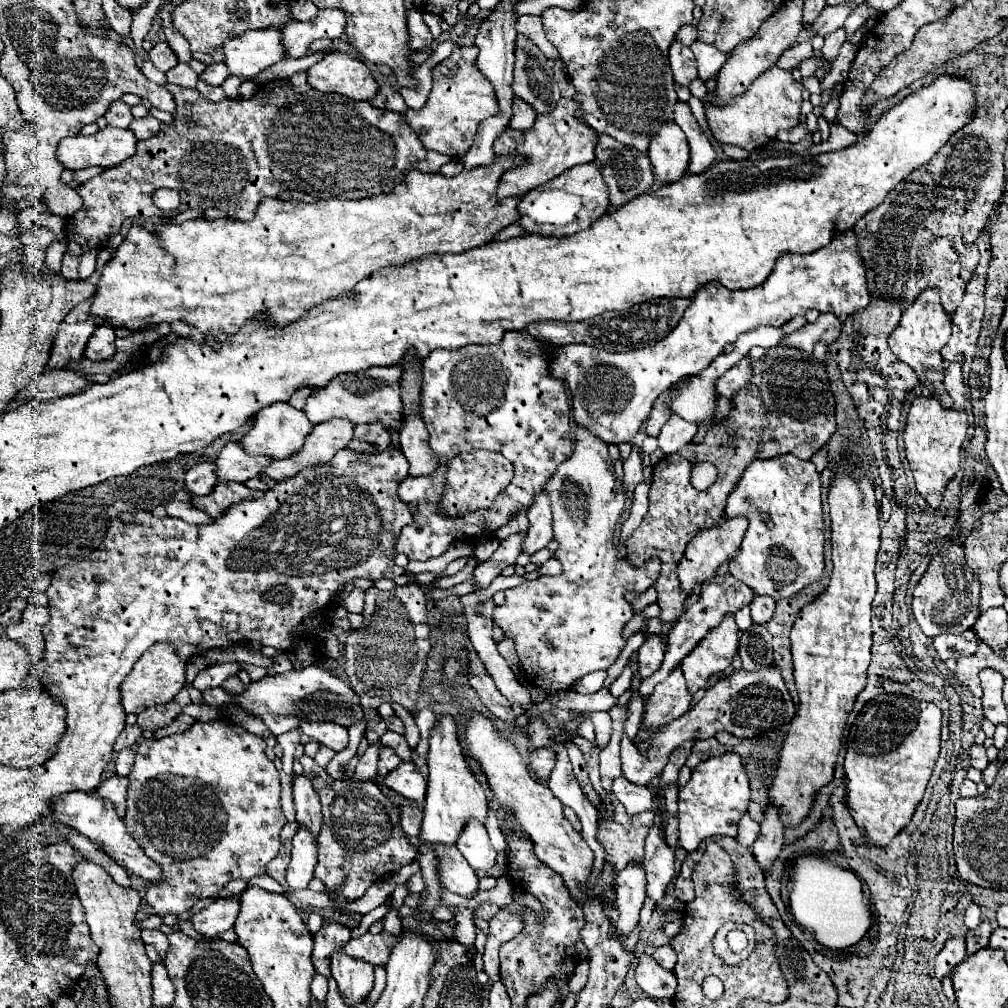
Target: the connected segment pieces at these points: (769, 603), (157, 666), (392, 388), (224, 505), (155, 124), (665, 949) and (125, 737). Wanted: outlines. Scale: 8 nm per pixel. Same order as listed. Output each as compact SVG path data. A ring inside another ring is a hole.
M756 595L750 603L750 611L752 611L752 621L754 623L766 623L768 619L772 619L772 613L774 613L774 605L776 601L768 595Z
M156 643L136 661L134 669L126 675L126 679L122 683L120 699L122 699L124 713L138 715L140 711L144 711L152 705L168 703L168 699L178 695L178 691L184 687L184 677L186 677L186 663L182 663L176 657L174 647L170 643Z
M370 367L358 373L344 373L332 379L326 387L312 391L306 399L306 417L312 423L322 423L332 417L352 419L352 423L382 421L386 429L400 429L400 367Z
M218 481L216 487L212 489L212 493L208 493L208 495L202 495L202 497L194 495L194 493L188 493L188 495L196 509L208 513L210 517L220 517L222 511L228 509L232 503L240 503L244 499L256 499L262 493L256 493L236 481Z
M146 115L146 117L142 117L142 119L134 119L132 123L130 123L130 129L132 129L132 133L138 137L138 139L148 139L148 137L152 137L152 135L156 135L158 131L160 131L160 121L156 119L156 117L152 117L152 115Z
M662 945L658 947L652 957L658 961L658 965L662 965L664 969L674 969L674 963L676 963L676 953L672 951L670 945Z
M128 725L128 727L124 729L124 733L118 737L118 741L116 741L116 745L114 745L114 751L122 751L122 749L126 749L126 747L132 747L134 743L140 741L140 737L142 737L140 727Z

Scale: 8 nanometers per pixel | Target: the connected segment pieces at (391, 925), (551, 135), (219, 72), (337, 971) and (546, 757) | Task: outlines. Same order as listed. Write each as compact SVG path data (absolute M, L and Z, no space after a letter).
M390 909L384 917L382 917L382 925L384 925L384 931L388 931L390 935L400 935L402 931L402 921L400 921L400 915L396 909Z
M560 99L558 107L554 111L548 111L544 115L536 117L536 123L532 129L518 131L518 129L506 129L500 139L494 143L494 155L518 155L524 159L522 165L512 167L510 171L504 171L500 185L498 185L498 199L506 197L524 197L530 189L544 185L558 177L560 173L594 161L594 147L596 147L596 131L588 127L584 121L576 119L576 101L572 99Z
M216 63L216 65L208 65L204 73L198 75L204 83L208 85L222 85L222 81L228 77L228 69L224 67L224 63Z
M336 949L330 959L332 977L336 979L340 993L348 999L348 1005L356 1005L368 997L374 985L372 965L364 959L354 959L344 953L344 949Z
M542 749L542 751L532 751L530 759L528 759L530 767L534 769L536 777L546 781L548 775L552 773L554 765L556 765L556 751L554 749Z

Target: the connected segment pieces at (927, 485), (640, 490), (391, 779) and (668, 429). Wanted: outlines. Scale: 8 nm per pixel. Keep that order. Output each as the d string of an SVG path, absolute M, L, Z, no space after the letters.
M950 363L950 367L944 371L946 379L946 391L954 399L952 409L944 409L936 397L916 397L910 405L908 417L906 417L906 429L904 429L904 445L906 445L906 457L910 461L910 469L916 479L916 491L928 501L930 507L938 507L942 501L942 491L946 483L958 473L960 469L960 447L966 437L968 429L968 415L966 415L966 405L964 393L966 385L962 377L962 367L960 363Z
M642 481L636 489L634 489L634 499L632 499L632 507L630 507L630 517L628 521L622 525L622 535L620 535L622 541L626 541L632 533L632 529L636 529L642 521L642 517L646 515L648 511L648 489L650 489L650 483Z
M400 763L394 771L380 777L380 783L390 787L396 795L402 795L406 799L412 799L416 803L424 803L424 791L426 791L426 779L416 769L414 763Z
M674 415L668 419L668 423L662 427L658 435L658 445L664 455L676 453L684 443L692 441L698 427L692 427L692 423L684 423L684 419L676 419Z

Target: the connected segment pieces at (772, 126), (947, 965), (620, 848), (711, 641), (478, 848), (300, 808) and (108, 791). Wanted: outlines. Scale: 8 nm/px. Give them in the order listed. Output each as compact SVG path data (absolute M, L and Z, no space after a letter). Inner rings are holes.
M772 67L766 73L762 73L756 83L752 83L752 89L744 93L740 99L734 99L734 103L726 107L714 107L712 105L712 91L716 85L716 77L706 81L708 87L708 99L704 103L706 107L706 119L710 125L710 131L716 141L726 145L736 145L746 151L760 151L764 149L778 131L788 131L798 125L800 117L800 103L802 103L802 83L792 77L790 71Z
M952 937L946 941L942 951L936 955L936 975L938 979L952 973L952 967L966 957L966 945L962 945L962 937Z
M608 793L608 799L614 807L614 815L600 819L598 837L606 849L606 861L614 867L614 873L618 873L626 865L644 859L644 839L654 825L654 811L628 815L614 793Z
M726 615L708 635L686 655L682 671L692 693L702 689L710 675L722 673L738 651L738 627L734 615Z
M468 823L464 835L456 841L456 847L476 871L490 871L496 865L496 851L482 823Z
M306 775L294 777L294 805L298 823L308 823L308 827L312 827L312 833L318 835L322 827L320 799Z
M110 777L106 781L100 783L100 787L96 789L96 793L110 801L118 813L120 819L124 819L124 813L126 813L126 787L128 787L128 779L126 777Z

